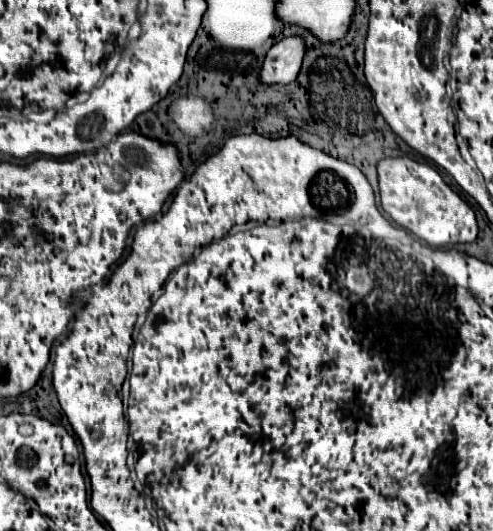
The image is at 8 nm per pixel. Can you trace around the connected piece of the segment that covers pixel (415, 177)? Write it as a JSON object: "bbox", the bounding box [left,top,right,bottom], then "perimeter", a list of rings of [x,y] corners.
{"bbox":[377,156,477,247],"perimeter":[[[408,156],[383,159],[377,167],[381,205],[393,223],[411,231],[415,238],[431,247],[445,247],[455,243],[471,243],[477,238],[477,220],[473,208],[459,197],[426,161]]]}

